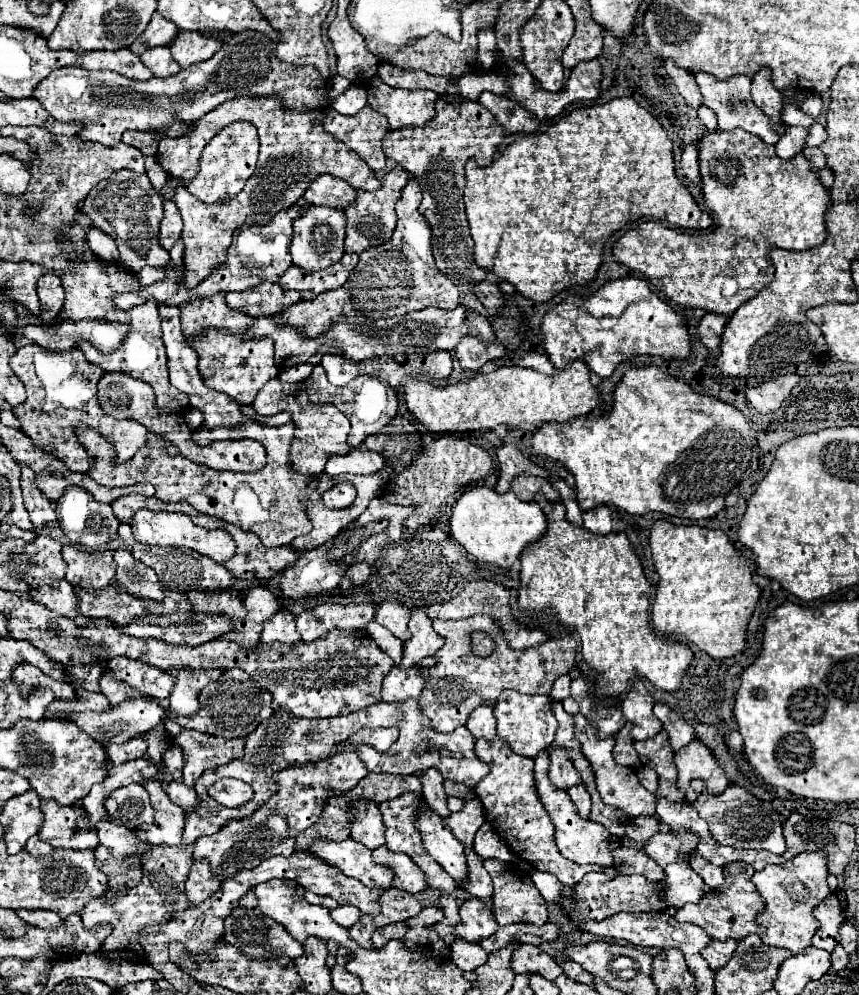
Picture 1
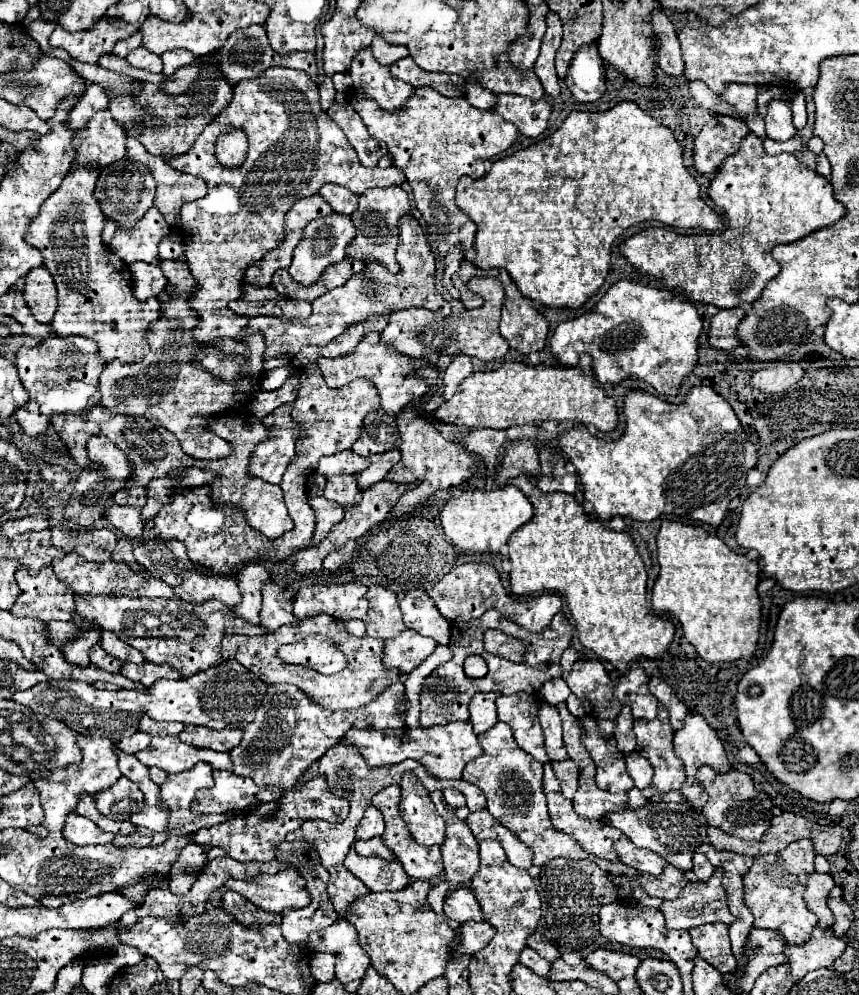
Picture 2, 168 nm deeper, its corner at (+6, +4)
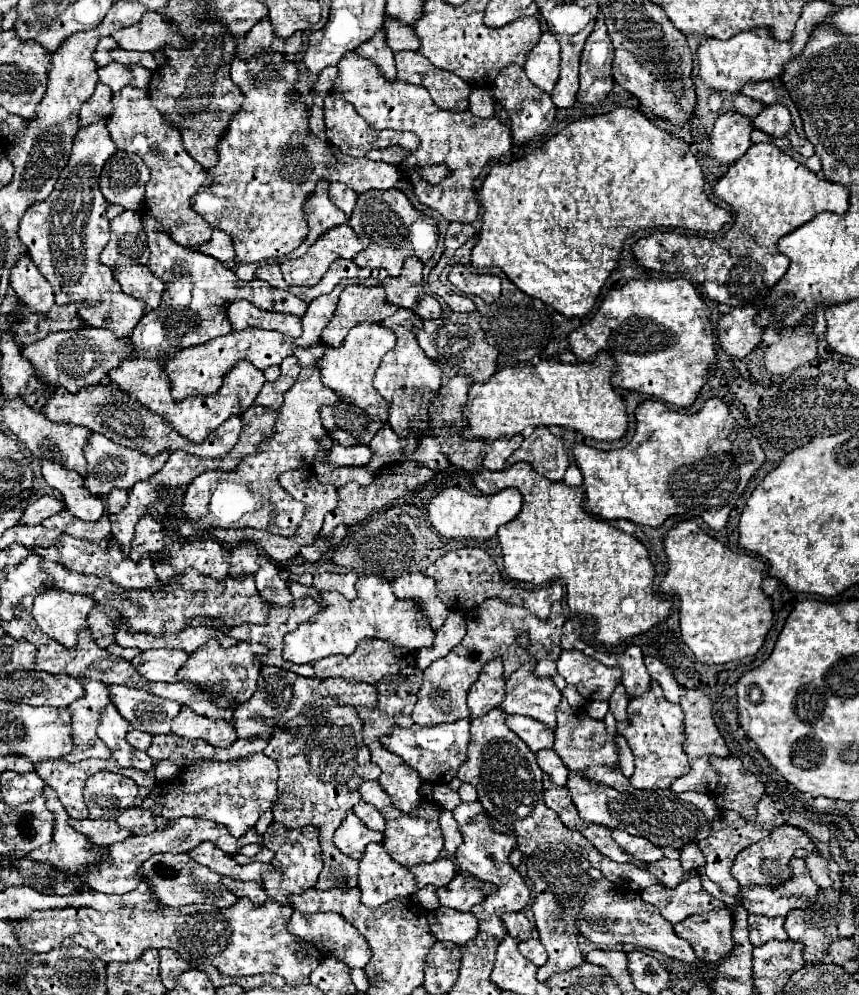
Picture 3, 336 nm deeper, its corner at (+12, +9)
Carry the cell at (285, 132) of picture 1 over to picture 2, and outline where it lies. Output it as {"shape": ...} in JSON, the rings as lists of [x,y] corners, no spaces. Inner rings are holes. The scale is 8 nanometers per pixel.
{"shape":[[[272,68],[260,78],[256,78],[256,82],[236,84],[232,102],[204,128],[204,132],[196,138],[192,148],[186,154],[164,154],[164,158],[176,170],[200,176],[208,184],[208,194],[204,198],[186,202],[182,204],[182,210],[180,210],[180,232],[182,232],[182,242],[186,246],[186,264],[196,280],[196,290],[188,294],[188,304],[198,314],[196,318],[198,324],[192,328],[192,338],[198,344],[198,352],[192,360],[192,366],[198,366],[210,372],[214,378],[220,378],[222,382],[228,382],[228,384],[242,382],[246,376],[250,376],[248,382],[252,382],[252,386],[258,386],[266,372],[264,370],[264,350],[266,350],[264,334],[262,332],[246,334],[250,318],[234,314],[228,308],[229,302],[238,299],[241,295],[242,274],[246,266],[264,258],[264,254],[272,250],[272,246],[278,246],[282,238],[282,230],[284,230],[284,214],[292,208],[296,200],[316,194],[322,184],[326,182],[340,184],[360,196],[368,188],[386,188],[392,184],[402,184],[406,178],[394,166],[386,170],[380,170],[378,166],[364,168],[354,148],[346,142],[344,132],[320,108],[318,86],[304,72],[292,70],[292,68]],[[232,128],[244,128],[250,140],[248,158],[236,170],[228,170],[220,166],[214,158],[218,134],[222,134],[222,130],[232,130]],[[226,336],[244,344],[248,348],[248,354],[232,354],[232,356],[224,354],[224,350],[216,344],[216,340],[226,338]]]}

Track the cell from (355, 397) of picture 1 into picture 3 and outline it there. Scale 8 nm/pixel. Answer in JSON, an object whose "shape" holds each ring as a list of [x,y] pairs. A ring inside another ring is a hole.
{"shape":[[[323,345],[298,347],[294,355],[302,371],[294,387],[284,393],[284,403],[278,409],[278,419],[274,423],[272,437],[266,437],[266,441],[260,445],[260,451],[256,451],[254,455],[246,455],[234,471],[220,473],[220,475],[212,475],[212,471],[206,471],[198,477],[198,481],[190,483],[182,505],[172,507],[174,511],[178,509],[184,511],[188,519],[180,521],[176,519],[176,513],[168,513],[172,517],[174,533],[178,537],[204,535],[208,527],[218,527],[218,529],[251,527],[270,530],[282,537],[290,537],[294,529],[298,529],[304,517],[304,505],[300,501],[294,501],[280,487],[278,475],[292,469],[309,468],[309,465],[312,467],[312,459],[320,451],[318,439],[326,435],[318,409],[322,405],[336,405],[342,397],[338,397],[332,389],[326,389],[326,385],[320,381],[320,369],[317,362],[324,355]],[[238,517],[242,521],[236,521]]]}

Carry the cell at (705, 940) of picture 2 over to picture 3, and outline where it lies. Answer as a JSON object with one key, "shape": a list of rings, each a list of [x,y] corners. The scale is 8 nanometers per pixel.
{"shape":[[[728,907],[696,913],[674,925],[680,939],[688,941],[702,961],[720,961],[734,949],[734,915]]]}

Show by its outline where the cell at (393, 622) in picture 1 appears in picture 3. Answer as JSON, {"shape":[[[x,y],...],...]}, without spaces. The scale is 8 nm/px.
{"shape":[[[360,575],[356,581],[356,591],[358,597],[354,601],[344,599],[344,595],[336,591],[320,593],[320,613],[286,635],[282,657],[292,663],[310,663],[330,655],[348,656],[356,649],[362,637],[380,637],[406,649],[432,647],[434,631],[430,627],[430,619],[418,609],[418,603],[414,599],[398,599],[392,593],[390,583],[384,577],[374,575]]]}

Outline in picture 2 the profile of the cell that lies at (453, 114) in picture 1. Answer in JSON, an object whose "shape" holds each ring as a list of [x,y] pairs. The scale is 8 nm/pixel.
{"shape":[[[428,86],[418,88],[400,114],[384,114],[372,100],[362,98],[354,90],[348,92],[348,98],[358,108],[370,136],[386,142],[392,164],[404,170],[416,208],[426,222],[430,248],[444,256],[448,250],[462,246],[466,258],[474,246],[476,226],[454,202],[456,184],[462,176],[480,178],[486,172],[488,160],[514,144],[518,136],[516,126],[500,118],[494,110],[478,110],[466,98],[448,98]]]}

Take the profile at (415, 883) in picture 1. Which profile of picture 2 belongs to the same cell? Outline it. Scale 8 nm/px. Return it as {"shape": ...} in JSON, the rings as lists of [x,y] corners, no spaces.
{"shape":[[[382,838],[356,840],[356,842],[354,842],[354,850],[356,850],[360,856],[378,856],[378,858],[384,858],[386,862],[394,862],[394,860],[396,860],[396,856],[392,854],[392,850],[388,850],[388,848],[382,844]]]}

